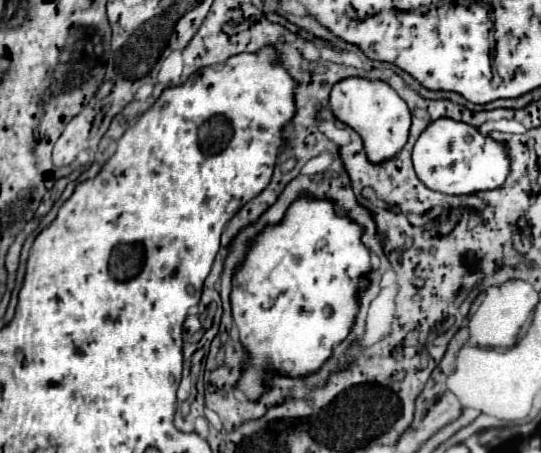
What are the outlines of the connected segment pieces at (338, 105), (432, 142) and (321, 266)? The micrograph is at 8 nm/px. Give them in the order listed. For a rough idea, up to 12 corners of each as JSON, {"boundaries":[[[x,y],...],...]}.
{"boundaries":[[[340,80],[336,120],[364,142],[372,164],[408,142],[410,110],[386,82]],[[440,118],[412,150],[426,188],[458,196],[502,186],[504,144]],[[300,198],[234,274],[256,400],[316,372],[370,272],[360,226]]]}

